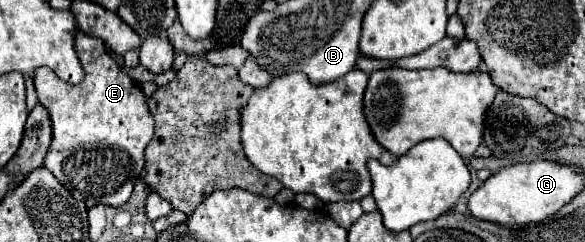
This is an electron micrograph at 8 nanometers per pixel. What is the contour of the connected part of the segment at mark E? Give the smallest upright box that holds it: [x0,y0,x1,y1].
[33,30,153,208]

